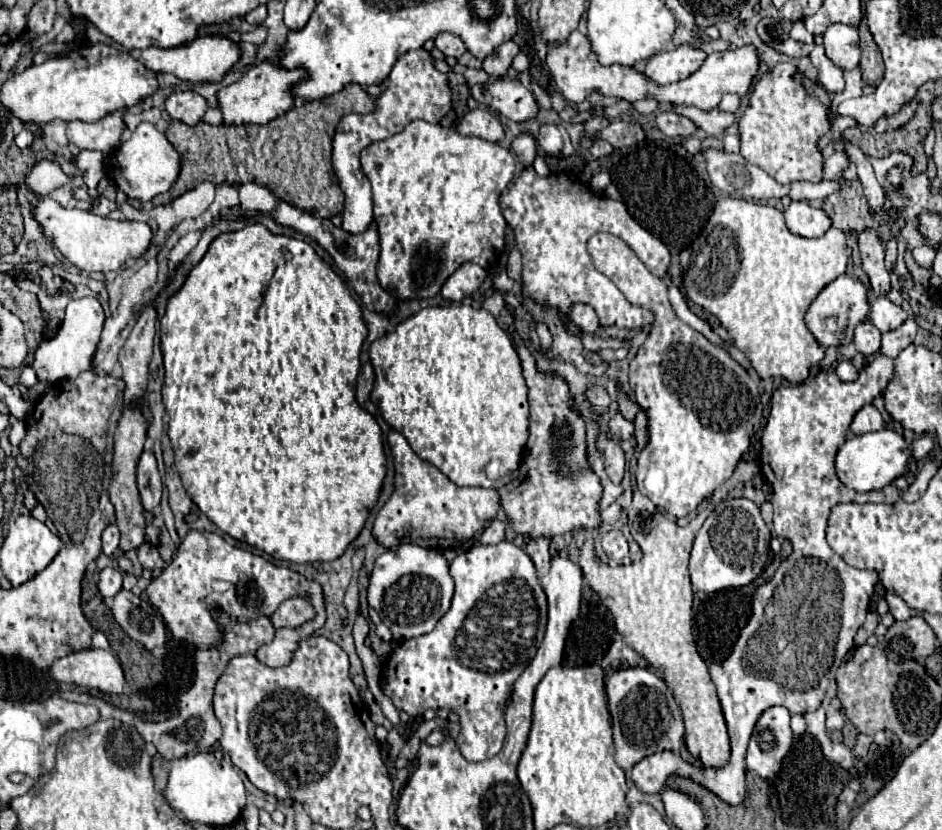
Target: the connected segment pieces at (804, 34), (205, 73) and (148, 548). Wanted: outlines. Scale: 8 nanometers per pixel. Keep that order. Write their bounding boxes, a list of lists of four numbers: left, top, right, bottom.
[[789,20,813,44],[129,36,239,82],[137,530,327,650]]

